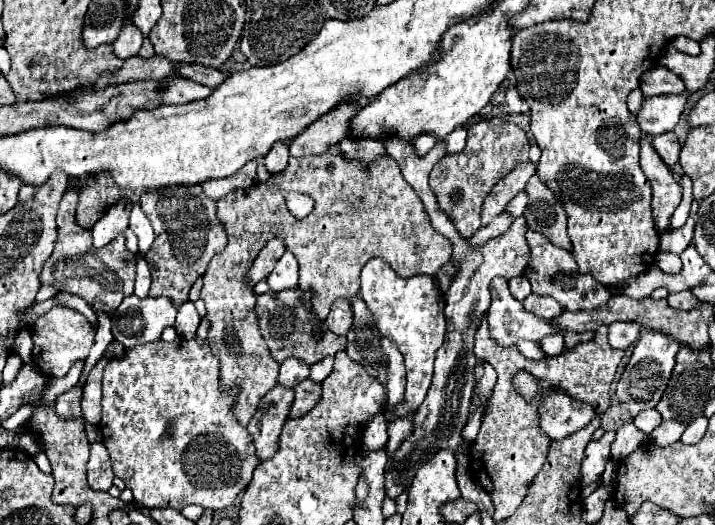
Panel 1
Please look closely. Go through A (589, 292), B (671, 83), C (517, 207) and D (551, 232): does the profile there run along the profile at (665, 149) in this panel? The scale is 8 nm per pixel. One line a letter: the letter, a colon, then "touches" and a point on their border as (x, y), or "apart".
A: apart
B: apart
C: apart
D: apart

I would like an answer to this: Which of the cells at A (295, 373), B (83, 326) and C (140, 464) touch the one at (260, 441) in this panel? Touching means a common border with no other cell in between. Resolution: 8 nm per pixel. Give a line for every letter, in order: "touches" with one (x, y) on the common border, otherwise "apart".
A: touches (285, 386)
B: apart
C: touches (253, 443)

